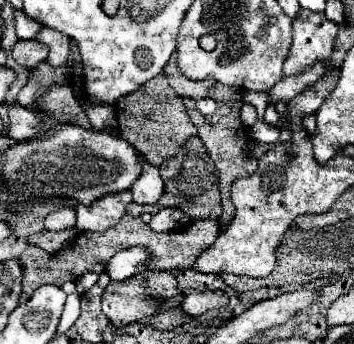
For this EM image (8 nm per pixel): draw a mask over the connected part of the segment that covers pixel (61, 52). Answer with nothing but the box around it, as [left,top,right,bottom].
[36,28,70,66]

